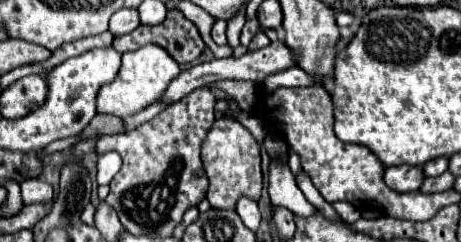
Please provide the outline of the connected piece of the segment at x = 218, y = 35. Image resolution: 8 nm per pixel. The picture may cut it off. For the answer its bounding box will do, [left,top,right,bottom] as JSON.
[212,21,226,45]

